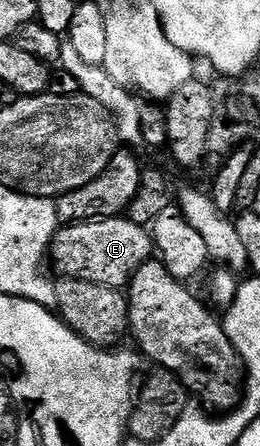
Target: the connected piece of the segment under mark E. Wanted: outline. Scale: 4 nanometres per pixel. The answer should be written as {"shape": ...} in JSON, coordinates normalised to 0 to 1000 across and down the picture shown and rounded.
{"shape":[[[454,487],[446,491],[373,491],[358,500],[269,500],[262,504],[238,507],[223,516],[219,529],[208,531],[196,547],[196,590],[204,581],[204,599],[235,617],[254,617],[258,623],[281,626],[265,630],[292,630],[312,639],[354,639],[365,643],[442,643],[454,648],[492,646],[496,628],[508,626],[512,614],[542,601],[554,590],[577,587],[592,578],[596,556],[588,552],[585,525],[562,511],[538,509],[508,500],[492,487]]]}

